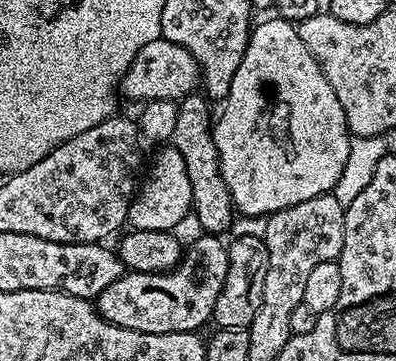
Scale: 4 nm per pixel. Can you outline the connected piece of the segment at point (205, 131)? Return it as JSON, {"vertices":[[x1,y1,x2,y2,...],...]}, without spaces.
{"vertices":[[192,93,178,100,177,125,174,126,170,142,185,157,185,169,189,185,193,189,191,206,193,219,203,226,204,232,222,236,223,230,231,223,233,204,231,194,225,185,225,177,219,168,219,150,213,134,213,115,207,112,208,100,202,94]]}

